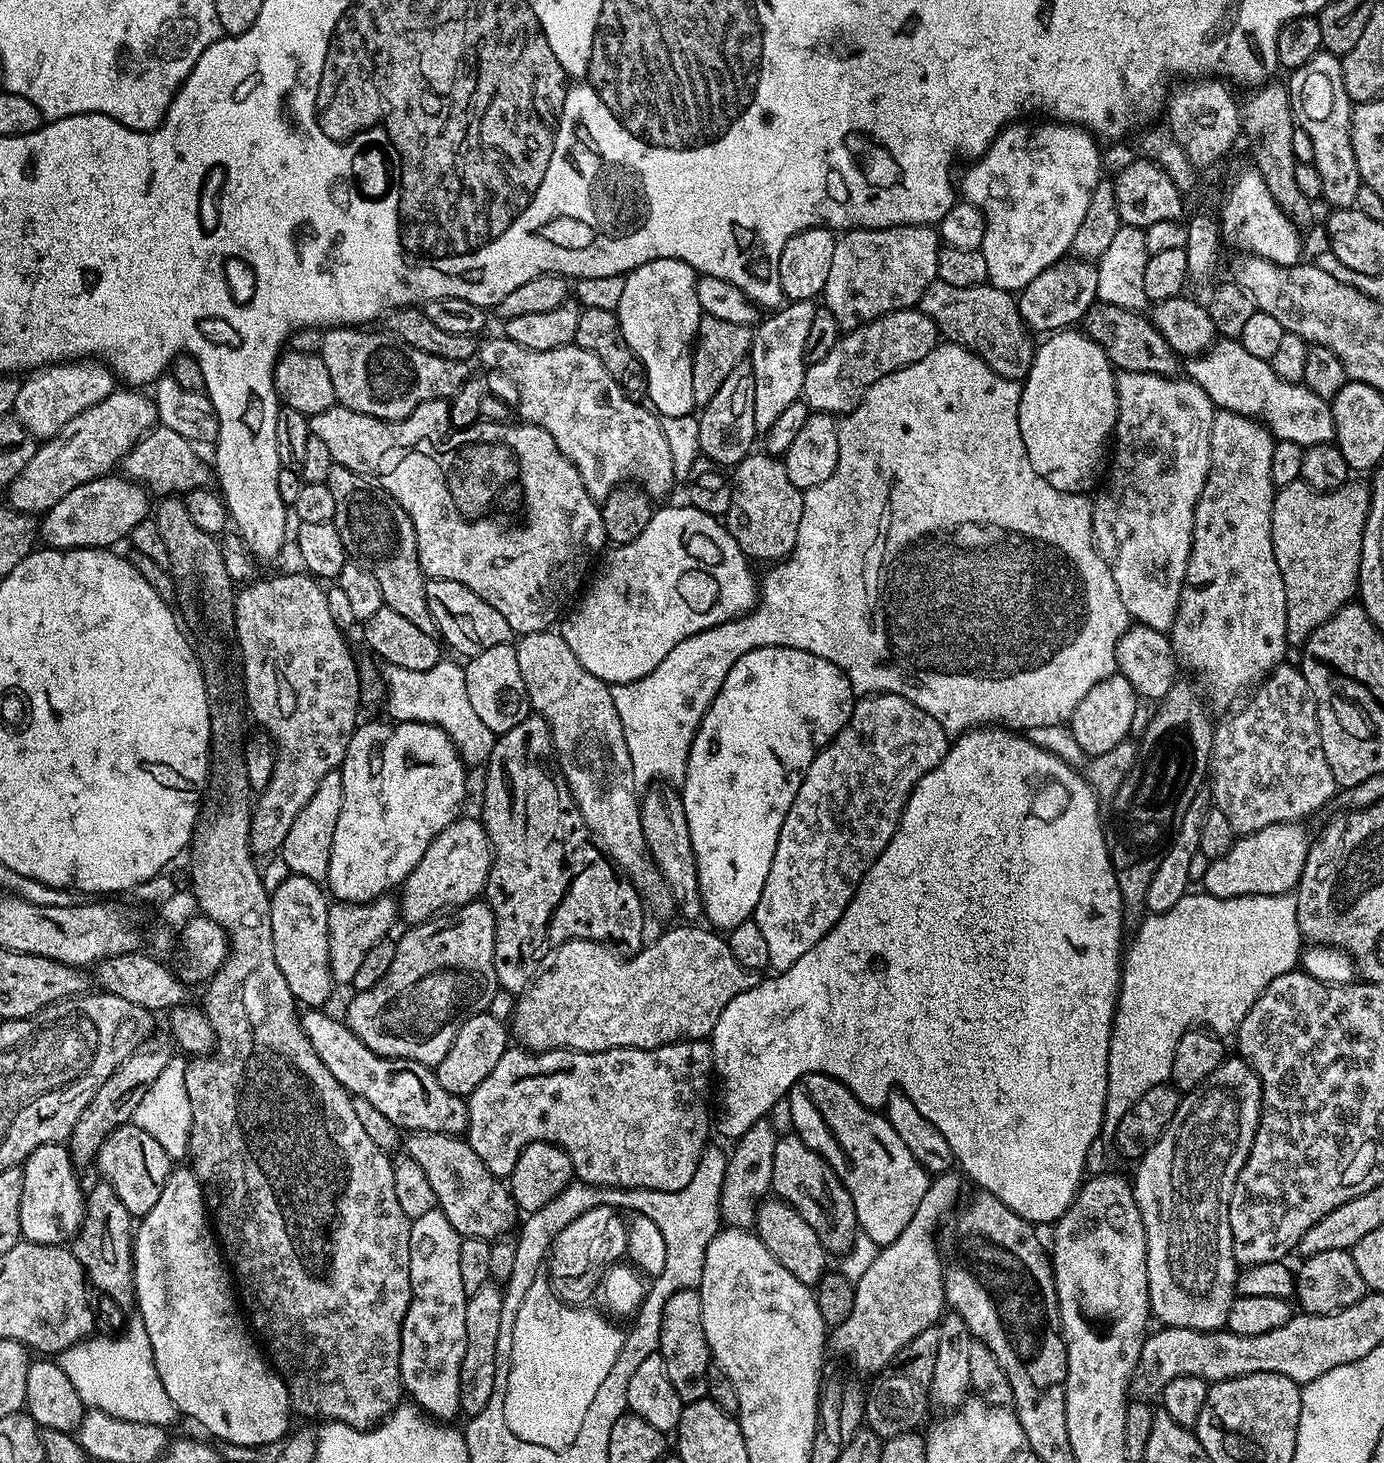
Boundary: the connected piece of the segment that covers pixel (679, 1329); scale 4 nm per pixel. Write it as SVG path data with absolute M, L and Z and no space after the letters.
M683 1288L666 1298L658 1351L662 1362L666 1362L666 1374L670 1374L670 1382L674 1390L678 1390L680 1400L689 1404L707 1397L710 1353L706 1334L702 1330L702 1302L696 1288Z

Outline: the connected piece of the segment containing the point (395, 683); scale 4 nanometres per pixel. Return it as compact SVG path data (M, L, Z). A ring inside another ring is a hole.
M442 658L430 670L402 670L389 667L384 680L388 683L388 712L393 721L413 720L419 724L438 726L454 742L460 758L469 769L487 765L496 745L497 733L485 726L482 718L470 707L466 695L466 674L463 667L448 658Z

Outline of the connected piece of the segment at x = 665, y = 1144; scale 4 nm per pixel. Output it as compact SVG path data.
M707 1039L677 1040L674 1044L664 1044L660 1048L611 1048L605 1052L575 1052L573 1048L555 1048L549 1052L529 1052L519 1046L509 1047L502 1054L498 1066L486 1074L482 1086L466 1097L468 1106L468 1126L466 1139L468 1145L482 1158L490 1174L506 1178L518 1162L518 1154L530 1142L550 1142L558 1145L566 1154L570 1154L572 1171L577 1181L596 1184L599 1188L646 1188L649 1192L677 1192L694 1178L698 1158L709 1147L708 1128L710 1132L710 1112L708 1116L708 1087L714 1084L714 1065L712 1063L712 1046Z

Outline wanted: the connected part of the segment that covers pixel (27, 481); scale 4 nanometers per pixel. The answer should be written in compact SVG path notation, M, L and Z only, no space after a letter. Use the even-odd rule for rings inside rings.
M117 390L110 393L106 398L102 398L102 402L98 402L82 414L78 414L78 418L66 422L66 426L62 426L62 430L57 436L53 436L51 440L43 441L37 447L34 458L30 458L26 470L22 470L22 474L18 474L18 478L14 478L14 482L8 485L6 489L7 503L11 507L17 508L19 512L43 514L49 512L59 500L66 498L66 494L70 494L70 490L78 490L78 486L82 486L86 482L109 475L115 469L112 467L115 464L117 467L123 461L124 455L158 424L156 402L151 395L143 396L140 393L143 391L140 390L124 391L128 392Z

